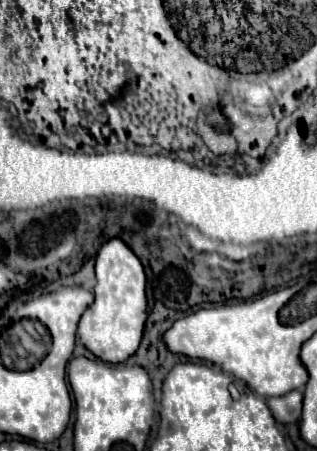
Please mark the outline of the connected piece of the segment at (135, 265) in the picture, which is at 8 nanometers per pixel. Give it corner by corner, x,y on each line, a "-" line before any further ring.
110,239
104,243
96,257
96,287
94,303
84,311
78,337
80,341
102,361
122,363
136,353
144,323
146,323
146,273
140,259
122,239

